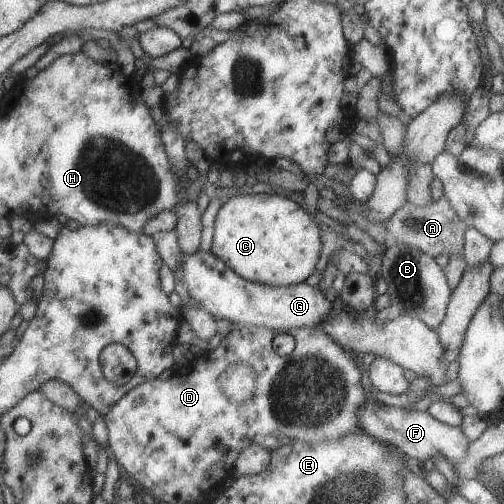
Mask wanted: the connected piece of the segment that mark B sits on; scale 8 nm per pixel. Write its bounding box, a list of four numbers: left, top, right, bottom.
[380,245,451,328]

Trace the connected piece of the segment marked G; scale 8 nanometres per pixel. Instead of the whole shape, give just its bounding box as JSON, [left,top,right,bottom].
[177,251,334,332]

